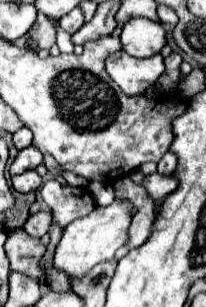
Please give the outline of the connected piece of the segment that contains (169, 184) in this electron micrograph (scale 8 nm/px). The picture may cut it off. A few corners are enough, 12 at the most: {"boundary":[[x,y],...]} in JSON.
{"boundary":[[158,172],[142,184],[154,200],[162,202],[178,186],[174,174]]}

